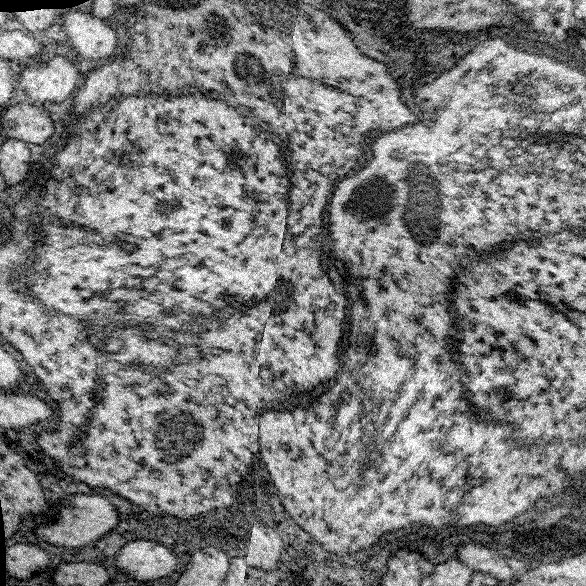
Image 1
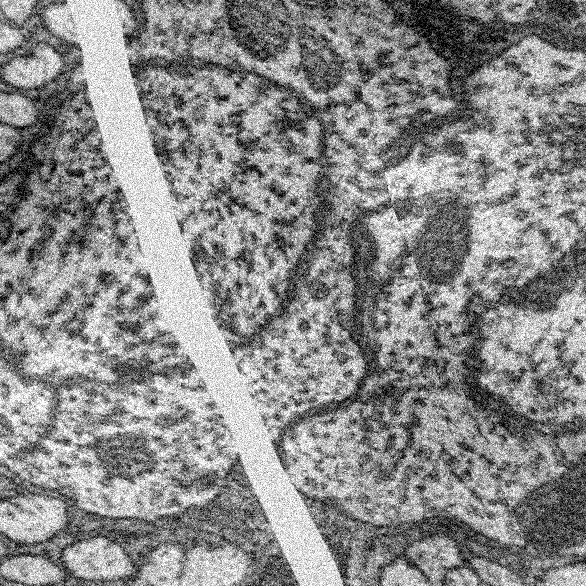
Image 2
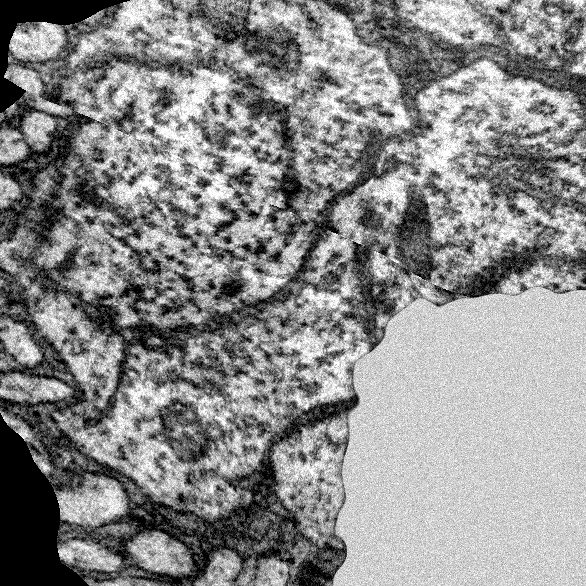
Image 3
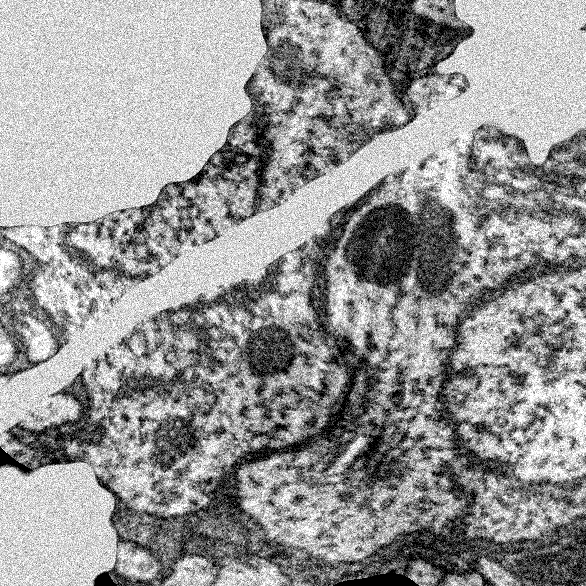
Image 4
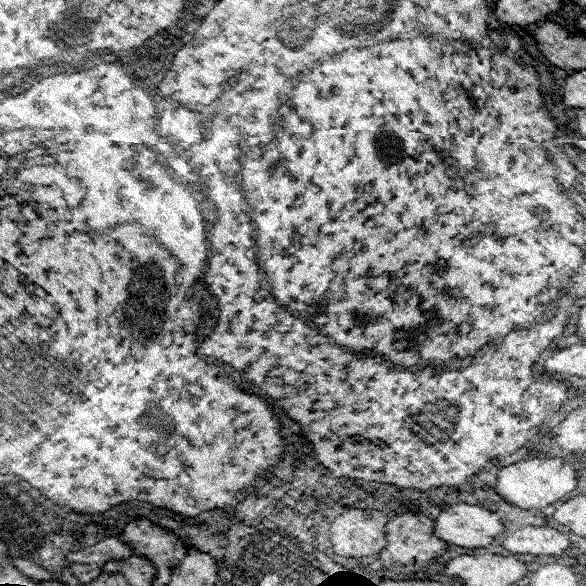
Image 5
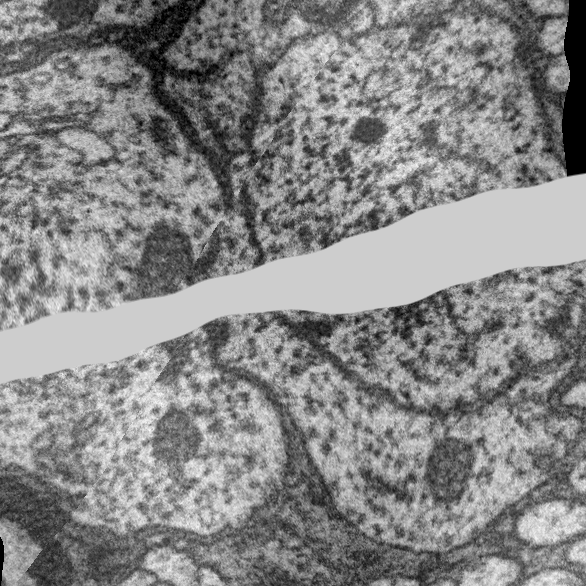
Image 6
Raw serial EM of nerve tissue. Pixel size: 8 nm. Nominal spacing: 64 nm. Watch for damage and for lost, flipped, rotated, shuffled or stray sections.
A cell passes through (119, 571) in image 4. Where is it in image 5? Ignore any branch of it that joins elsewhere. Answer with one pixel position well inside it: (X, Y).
(465, 526)

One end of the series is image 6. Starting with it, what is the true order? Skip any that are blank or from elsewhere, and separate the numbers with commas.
6, 5, 2, 3, 1, 4

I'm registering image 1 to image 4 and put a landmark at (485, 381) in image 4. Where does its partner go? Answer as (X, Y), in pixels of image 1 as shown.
(488, 334)

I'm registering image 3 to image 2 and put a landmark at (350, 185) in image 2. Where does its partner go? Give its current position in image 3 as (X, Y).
(324, 166)

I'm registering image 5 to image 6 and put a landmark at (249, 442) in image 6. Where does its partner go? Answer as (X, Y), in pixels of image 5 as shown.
(226, 422)

